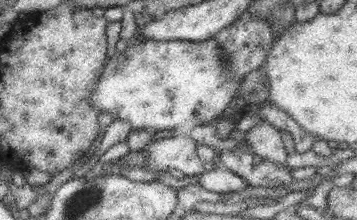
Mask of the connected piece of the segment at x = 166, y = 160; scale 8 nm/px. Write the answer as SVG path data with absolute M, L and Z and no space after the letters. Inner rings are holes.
M186 132L177 136L158 139L146 149L147 168L178 170L185 176L200 174L218 167L218 162L202 161L196 153L197 143Z

